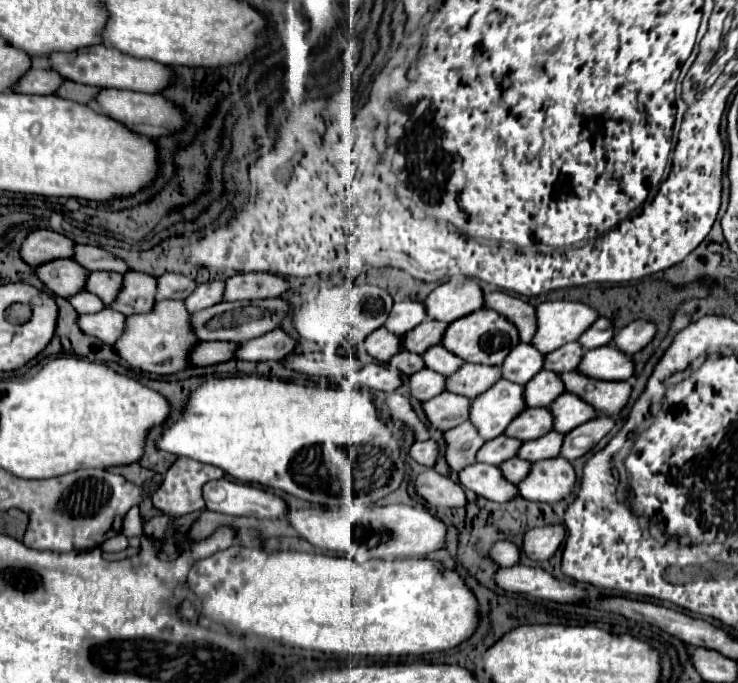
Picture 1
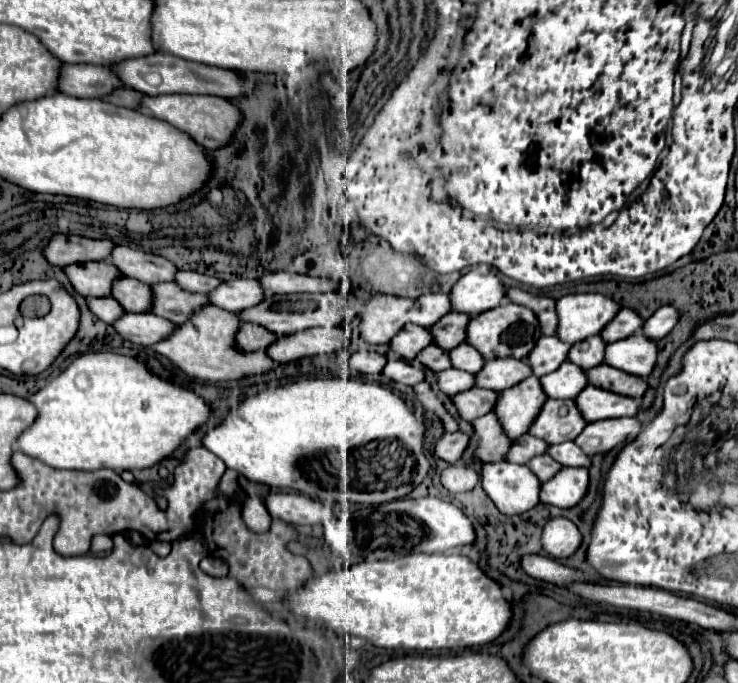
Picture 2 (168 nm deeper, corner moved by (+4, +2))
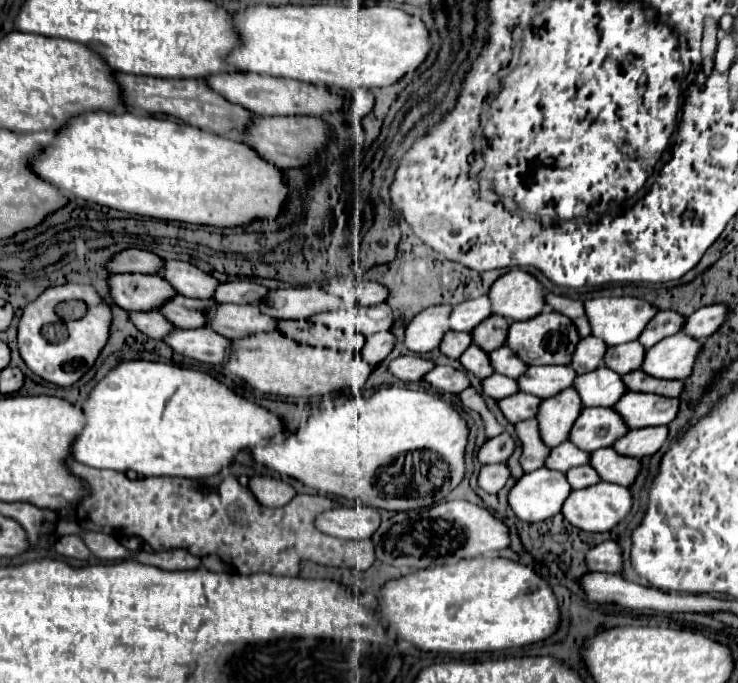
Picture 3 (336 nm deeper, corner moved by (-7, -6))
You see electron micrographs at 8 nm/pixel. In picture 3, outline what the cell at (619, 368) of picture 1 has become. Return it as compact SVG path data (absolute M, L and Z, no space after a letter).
M685 332L673 334L647 350L641 370L655 378L685 380L691 376L699 348L703 348L701 340L695 340Z

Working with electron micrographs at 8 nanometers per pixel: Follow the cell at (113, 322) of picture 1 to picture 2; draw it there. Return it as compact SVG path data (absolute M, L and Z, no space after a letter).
M126 312L120 316L116 322L112 322L112 328L128 342L140 344L140 346L150 346L172 332L174 324L170 320L164 320L154 314L130 314Z

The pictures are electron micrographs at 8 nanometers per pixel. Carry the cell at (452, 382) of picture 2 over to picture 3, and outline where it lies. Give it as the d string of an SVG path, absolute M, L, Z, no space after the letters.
M493 374L483 380L483 394L495 400L513 396L519 392L519 382L515 378L503 376L503 374Z

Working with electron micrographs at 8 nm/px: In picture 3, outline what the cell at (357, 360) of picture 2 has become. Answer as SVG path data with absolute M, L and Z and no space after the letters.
M399 356L391 362L391 372L405 382L421 382L431 368L435 368L435 364L421 356Z

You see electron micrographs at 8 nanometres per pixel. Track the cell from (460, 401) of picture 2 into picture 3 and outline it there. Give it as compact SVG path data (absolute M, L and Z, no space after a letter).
M519 392L519 394L513 394L513 396L507 396L507 398L499 400L499 408L515 424L519 420L535 418L541 402L543 400L539 396L531 396L531 394Z

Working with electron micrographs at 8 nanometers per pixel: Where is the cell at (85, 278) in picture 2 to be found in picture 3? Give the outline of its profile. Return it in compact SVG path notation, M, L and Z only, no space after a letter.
M115 274L111 278L111 296L127 312L159 310L159 304L175 294L175 288L157 274Z

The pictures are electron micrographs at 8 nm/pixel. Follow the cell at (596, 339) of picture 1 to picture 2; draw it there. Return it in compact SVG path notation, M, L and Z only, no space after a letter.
M622 308L602 330L600 330L600 338L604 342L616 342L620 338L626 338L628 334L640 330L642 326L642 318L630 310L630 308Z

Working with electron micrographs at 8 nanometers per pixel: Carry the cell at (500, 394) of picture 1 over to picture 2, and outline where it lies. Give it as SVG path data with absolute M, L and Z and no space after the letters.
M528 376L528 380L522 380L520 384L502 390L492 412L500 416L504 432L508 432L508 436L512 436L514 440L528 430L544 402L546 396L540 388L540 380L536 376Z

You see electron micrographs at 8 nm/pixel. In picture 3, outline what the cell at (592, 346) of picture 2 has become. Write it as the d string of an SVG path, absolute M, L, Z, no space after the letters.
M627 342L627 344L611 346L605 354L603 364L619 374L627 374L631 370L641 368L643 356L645 356L645 346L641 346L639 342Z

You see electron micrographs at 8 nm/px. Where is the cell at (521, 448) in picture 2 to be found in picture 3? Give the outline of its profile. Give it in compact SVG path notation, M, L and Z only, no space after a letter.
M565 442L565 444L551 450L551 454L547 458L547 468L567 472L569 468L589 464L589 460L591 460L589 452L583 452L581 448L575 448L575 444Z

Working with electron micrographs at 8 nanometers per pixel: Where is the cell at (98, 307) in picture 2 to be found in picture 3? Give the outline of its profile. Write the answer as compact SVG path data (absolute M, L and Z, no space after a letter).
M153 310L151 312L131 312L131 320L143 334L155 340L163 340L167 332L175 330L175 326L169 320L163 320L163 316L159 316L159 312L153 312Z

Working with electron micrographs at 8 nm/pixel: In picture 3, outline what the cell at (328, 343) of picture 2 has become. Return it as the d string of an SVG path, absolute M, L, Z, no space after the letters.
M377 332L367 338L367 344L363 348L363 358L369 364L379 364L391 354L393 348L395 348L395 336L391 332Z

